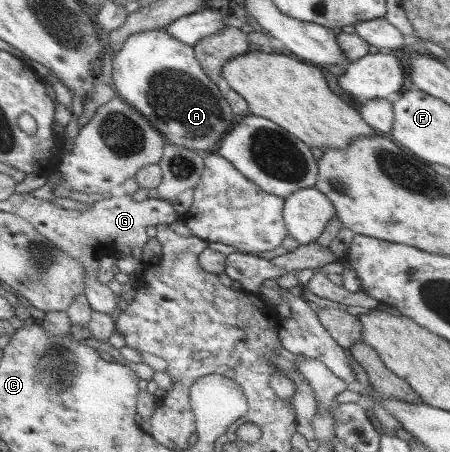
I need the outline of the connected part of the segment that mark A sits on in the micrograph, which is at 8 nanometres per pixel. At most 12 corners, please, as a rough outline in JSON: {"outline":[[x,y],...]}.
{"outline":[[165,27],[113,57],[116,96],[166,143],[212,150],[234,125],[193,46]]}

